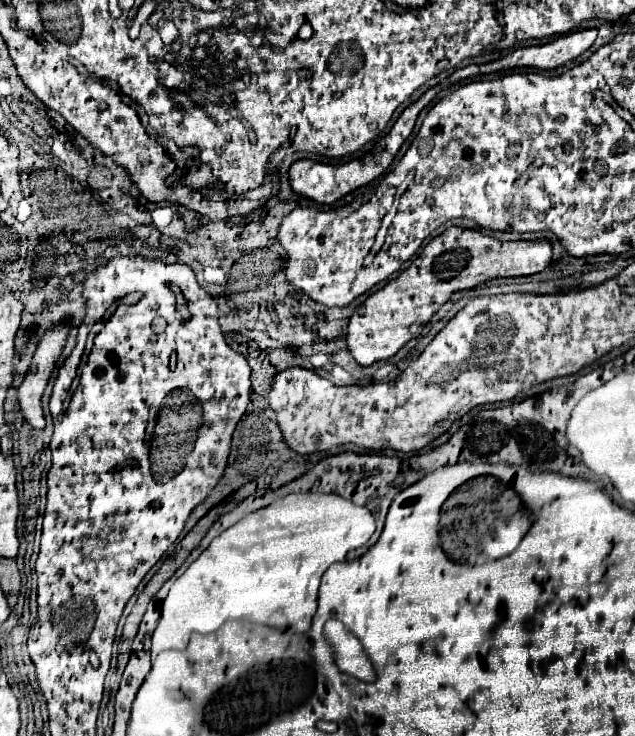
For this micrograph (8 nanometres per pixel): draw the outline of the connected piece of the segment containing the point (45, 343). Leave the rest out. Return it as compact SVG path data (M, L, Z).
M61 325L53 331L49 331L41 343L39 349L33 355L31 367L21 383L19 391L19 409L25 417L25 423L29 423L33 429L41 429L45 427L45 417L43 417L43 409L41 409L41 395L45 391L45 385L49 381L51 369L61 353L61 347L65 343L65 335L67 335L67 325Z

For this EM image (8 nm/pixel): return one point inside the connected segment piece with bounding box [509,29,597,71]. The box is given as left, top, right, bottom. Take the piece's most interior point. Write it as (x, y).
(565, 49)

